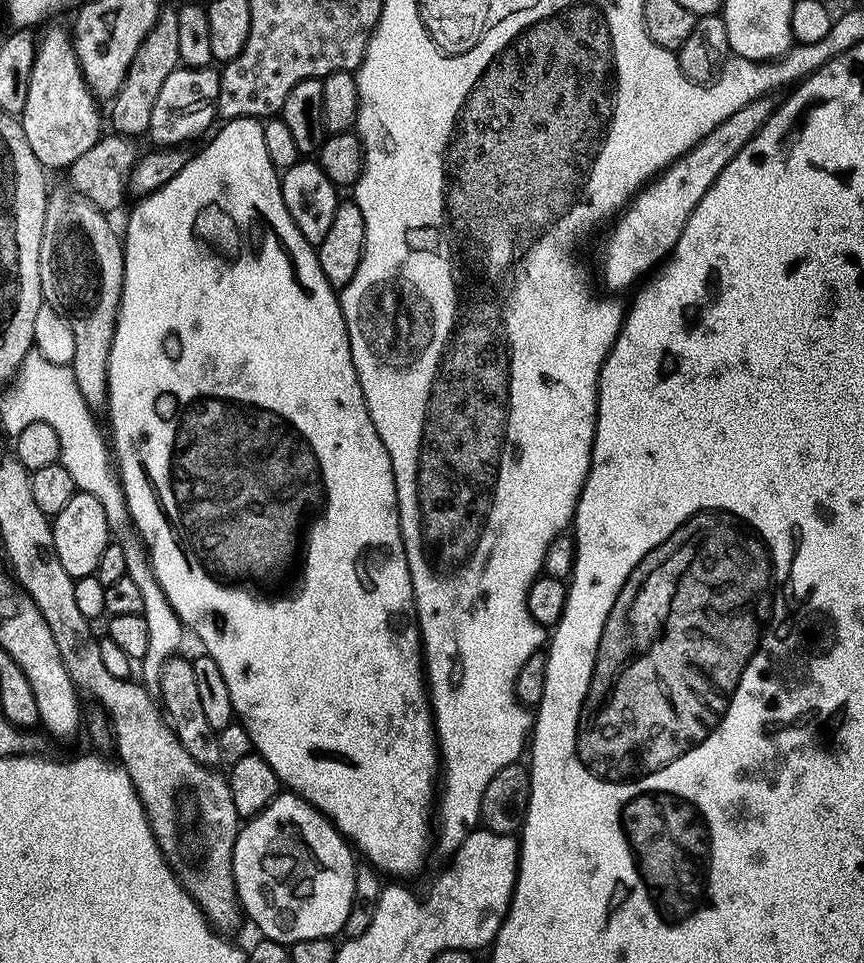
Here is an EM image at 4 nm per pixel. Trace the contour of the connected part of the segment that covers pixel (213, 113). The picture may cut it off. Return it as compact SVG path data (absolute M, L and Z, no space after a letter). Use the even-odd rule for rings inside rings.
M215 67L207 68L176 68L166 82L162 85L162 90L158 91L158 98L154 101L153 114L150 115L147 139L153 140L155 147L160 150L175 150L181 146L191 145L191 140L195 136L200 136L212 124L212 119L217 119L216 100L219 98L220 72Z

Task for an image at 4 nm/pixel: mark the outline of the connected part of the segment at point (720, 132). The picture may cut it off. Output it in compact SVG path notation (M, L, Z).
M771 95L759 96L754 98L754 102L746 102L742 110L727 116L687 154L676 159L659 176L649 180L632 197L628 207L615 217L611 225L612 233L604 244L604 261L600 264L604 271L604 284L612 291L609 293L620 294L616 292L630 287L639 276L647 277L671 253L690 214L694 214L698 202L702 202L706 190L710 190L734 154L738 154L738 150L742 150L742 146L746 146L746 142L750 142L750 138L754 138L754 134L758 134L760 127L770 118L774 107L772 99Z

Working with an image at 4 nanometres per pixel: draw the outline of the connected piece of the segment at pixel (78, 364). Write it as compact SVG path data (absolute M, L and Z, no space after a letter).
M67 190L68 192L53 191L48 197L48 209L44 215L44 233L42 234L42 246L40 247L40 281L42 282L42 297L53 308L70 311L70 319L72 321L72 329L74 330L74 358L71 362L72 373L78 382L78 390L83 394L84 400L89 406L103 405L108 399L108 359L112 353L112 339L116 333L116 315L120 313L120 291L124 289L124 245L121 237L116 236L116 232L112 229L112 224L107 215L94 206L94 202L90 202L86 197L80 195L75 190Z

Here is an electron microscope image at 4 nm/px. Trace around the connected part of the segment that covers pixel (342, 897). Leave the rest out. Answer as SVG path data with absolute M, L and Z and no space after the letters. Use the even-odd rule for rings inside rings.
M287 790L281 791L270 803L267 804L261 812L254 816L247 817L239 825L239 832L236 835L236 841L233 844L233 882L236 893L236 899L239 901L239 907L243 915L252 919L252 924L257 928L259 935L265 940L273 940L278 944L291 946L302 942L303 940L322 940L325 938L336 938L336 935L344 932L344 924L347 922L347 916L350 915L355 904L355 878L358 867L358 856L351 844L345 840L344 835L336 829L336 825L319 812L310 802L306 802L301 796Z

